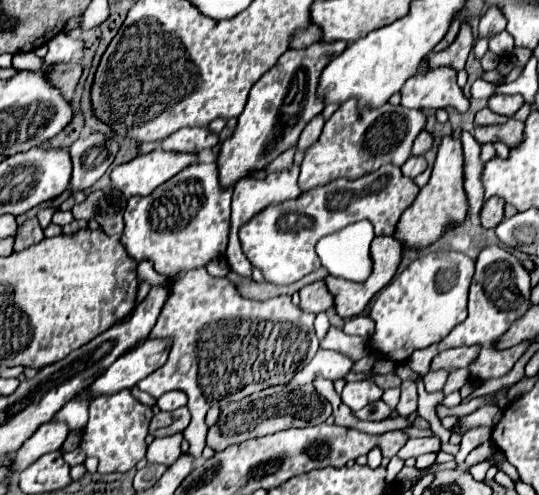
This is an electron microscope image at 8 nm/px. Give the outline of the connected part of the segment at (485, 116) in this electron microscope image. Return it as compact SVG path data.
M483 108L483 110L479 110L479 112L475 114L475 124L479 124L479 126L489 126L489 124L503 124L503 122L507 122L507 120L509 120L507 116L495 114L495 112L491 112L489 108Z

